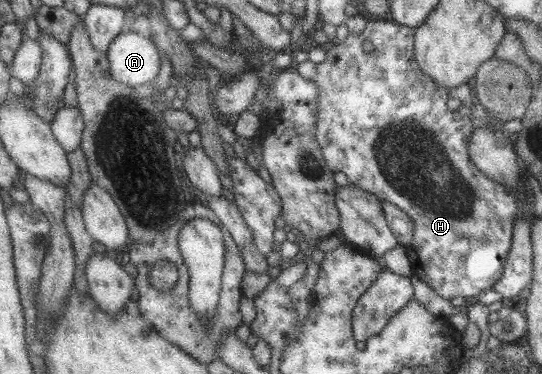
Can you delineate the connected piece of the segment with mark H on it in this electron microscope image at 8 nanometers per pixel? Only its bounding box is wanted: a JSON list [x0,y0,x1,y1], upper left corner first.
[295,17,519,301]

